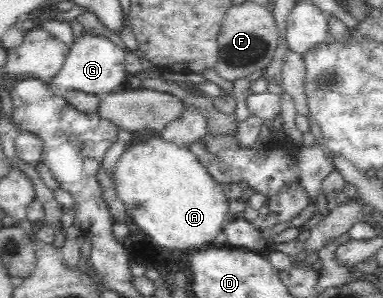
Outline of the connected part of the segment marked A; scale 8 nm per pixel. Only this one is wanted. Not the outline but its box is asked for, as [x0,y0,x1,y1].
[114,136,229,252]

